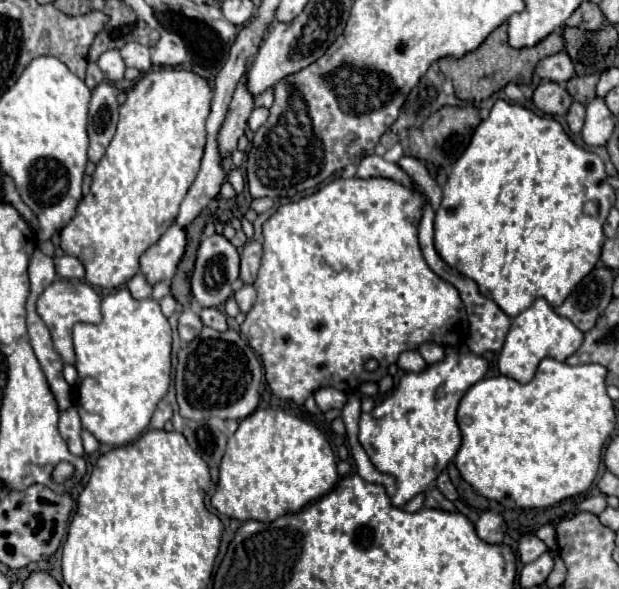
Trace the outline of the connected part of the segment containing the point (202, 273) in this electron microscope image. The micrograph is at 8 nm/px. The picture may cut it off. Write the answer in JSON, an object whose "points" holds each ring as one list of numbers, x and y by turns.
{"points":[[213,234,209,238,203,238,197,250,195,268,191,274,191,294,203,308,217,308,219,304,225,304,225,300,231,296,231,284,239,276,239,252,237,248,223,236]]}

